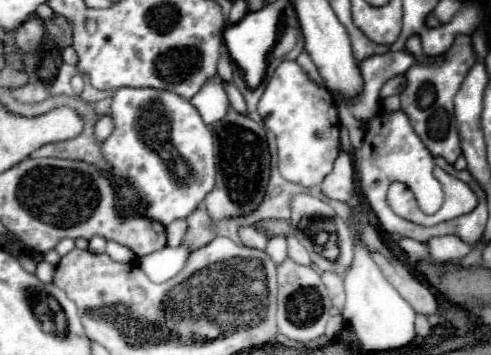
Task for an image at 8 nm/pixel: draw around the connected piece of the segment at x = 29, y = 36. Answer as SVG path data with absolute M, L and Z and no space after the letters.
M29 19L17 31L17 47L23 51L37 51L45 37L45 29L41 19Z

